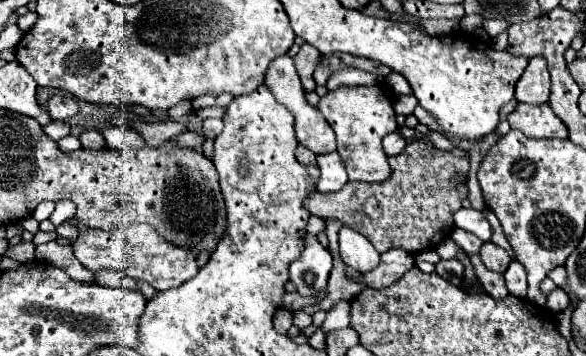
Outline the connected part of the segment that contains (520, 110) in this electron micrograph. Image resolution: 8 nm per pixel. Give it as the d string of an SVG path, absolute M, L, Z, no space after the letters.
M519 104L509 114L509 124L529 138L567 138L567 126L549 104Z

